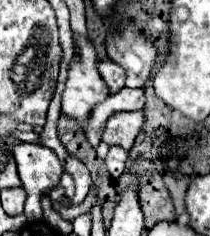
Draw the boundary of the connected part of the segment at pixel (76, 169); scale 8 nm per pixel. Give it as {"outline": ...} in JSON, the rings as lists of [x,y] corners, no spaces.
{"outline":[[[68,157],[68,161],[66,161],[66,171],[72,175],[72,179],[74,179],[74,183],[76,183],[76,195],[74,195],[74,199],[70,201],[70,205],[78,205],[78,203],[82,203],[84,199],[86,199],[86,195],[88,195],[88,191],[90,191],[90,185],[92,185],[92,179],[90,179],[90,173],[88,173],[88,169],[82,165],[82,161],[78,161],[76,157]]]}

